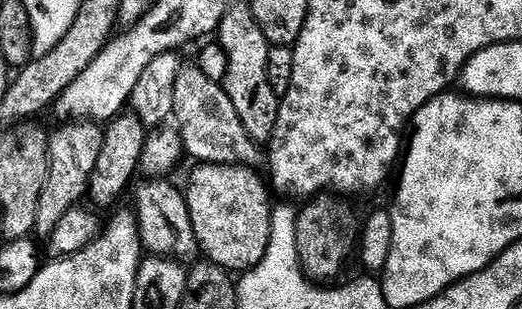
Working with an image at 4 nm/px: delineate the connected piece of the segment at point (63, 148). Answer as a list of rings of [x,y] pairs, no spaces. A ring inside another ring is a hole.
[[[69,122],[63,125],[52,131],[49,137],[48,180],[40,194],[36,215],[35,230],[39,232],[45,227],[44,231],[51,233],[64,214],[82,201],[80,198],[90,189],[91,177],[104,146],[105,132],[100,125],[93,122]]]

